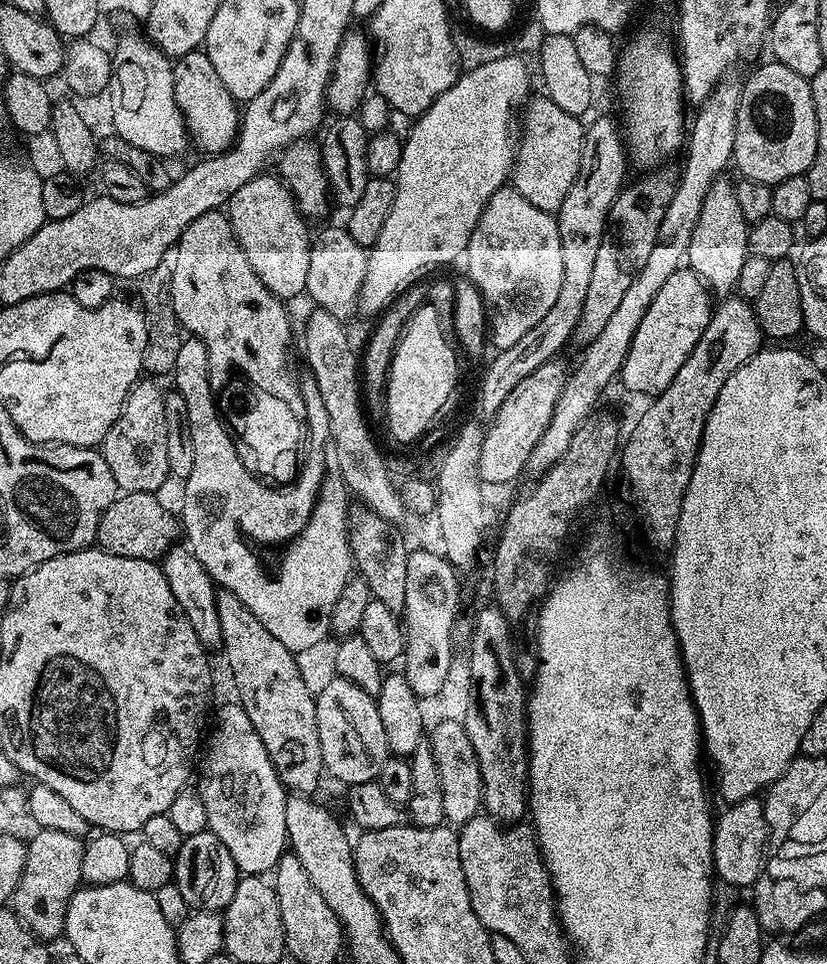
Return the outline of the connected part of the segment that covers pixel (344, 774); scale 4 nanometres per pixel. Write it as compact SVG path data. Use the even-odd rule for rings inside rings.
M333 675L321 692L315 693L318 742L322 746L324 771L341 780L344 786L370 782L379 777L382 766L390 759L386 730L382 730L382 714L378 714L376 697L366 694L362 686Z

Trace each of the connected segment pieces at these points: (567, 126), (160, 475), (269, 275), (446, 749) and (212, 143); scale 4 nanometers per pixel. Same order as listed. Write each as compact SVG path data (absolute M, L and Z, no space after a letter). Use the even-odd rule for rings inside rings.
M540 94L530 104L527 105L528 113L522 116L522 135L518 140L510 184L526 198L526 202L530 202L530 206L554 214L562 206L566 194L570 194L574 178L578 178L586 128L581 117L566 114L566 110L554 106L547 95Z
M144 378L131 388L126 402L122 406L122 414L118 414L114 426L110 426L102 445L106 466L110 466L110 474L114 474L114 482L121 493L151 492L154 494L170 475L166 462L165 389L163 387L159 388L155 383L159 384L155 379Z
M257 174L228 199L226 215L232 223L232 233L236 235L262 286L287 302L304 292L312 241L310 231L304 225L307 224L305 217L301 216L296 197L287 184L275 175L264 175Z
M459 719L440 720L433 728L431 725L427 739L432 747L434 762L438 764L438 779L442 782L444 819L452 826L465 824L478 815L484 802L482 774L478 758L474 754L474 746L470 746L470 738Z
M202 50L187 52L175 57L172 73L176 107L184 115L184 127L188 129L191 143L197 144L204 154L227 152L235 141L241 113L237 101L222 86L222 78L218 78L218 70L214 70L210 58Z

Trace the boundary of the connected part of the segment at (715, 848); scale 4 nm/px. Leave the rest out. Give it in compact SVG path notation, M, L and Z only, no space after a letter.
M748 797L740 800L736 804L731 804L726 808L726 812L717 817L713 829L712 841L712 863L713 871L720 879L730 886L751 887L759 879L761 873L765 871L767 860L767 849L769 847L769 828L765 818L763 801L759 797Z

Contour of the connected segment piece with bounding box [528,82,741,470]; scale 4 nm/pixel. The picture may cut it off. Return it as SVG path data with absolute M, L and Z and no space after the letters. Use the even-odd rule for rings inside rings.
M721 82L714 89L706 103L699 105L696 125L691 125L690 135L686 140L688 158L684 164L684 173L678 176L678 183L670 202L666 206L666 214L662 218L662 226L658 226L658 238L654 242L654 250L646 258L646 262L632 277L632 285L622 294L622 302L618 302L618 310L614 310L610 322L602 326L602 334L598 334L587 341L588 349L580 360L576 370L572 370L568 380L564 383L562 394L554 406L554 414L550 418L550 426L546 426L546 434L534 446L528 459L528 468L543 470L551 464L557 464L564 456L570 444L570 438L582 426L587 416L597 411L600 395L604 387L611 380L615 381L620 374L620 367L624 365L626 354L630 350L630 342L638 330L638 322L646 314L650 302L654 302L654 294L662 290L666 278L680 268L685 267L690 250L690 238L694 238L694 226L698 226L698 214L702 214L702 202L706 202L706 194L710 186L721 175L724 167L729 167L734 150L734 134L736 133L736 119L740 105L740 89L736 84Z

